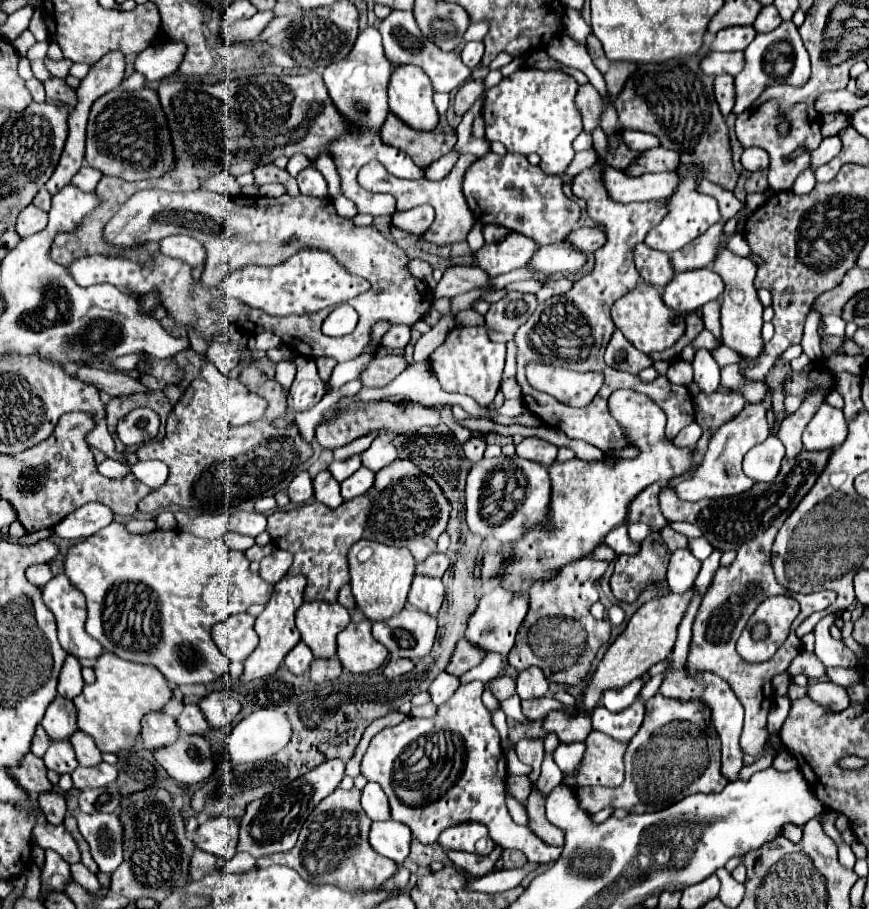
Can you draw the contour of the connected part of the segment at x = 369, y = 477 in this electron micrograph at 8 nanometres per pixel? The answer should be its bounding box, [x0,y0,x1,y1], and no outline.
[341,468,375,500]

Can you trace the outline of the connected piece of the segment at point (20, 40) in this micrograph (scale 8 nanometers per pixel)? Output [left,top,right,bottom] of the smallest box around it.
[13,32,35,56]

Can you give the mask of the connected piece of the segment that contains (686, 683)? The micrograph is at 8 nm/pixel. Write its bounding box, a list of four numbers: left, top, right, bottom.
[659,668,743,782]

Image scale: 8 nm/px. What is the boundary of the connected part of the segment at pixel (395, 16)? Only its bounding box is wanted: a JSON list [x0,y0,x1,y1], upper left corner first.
[379,10,471,92]

